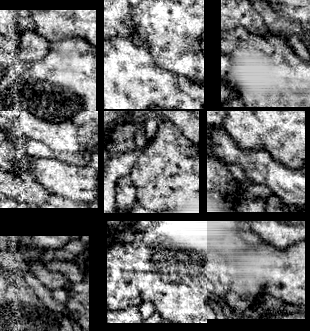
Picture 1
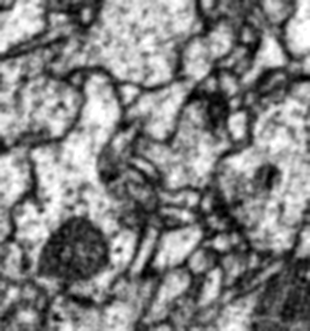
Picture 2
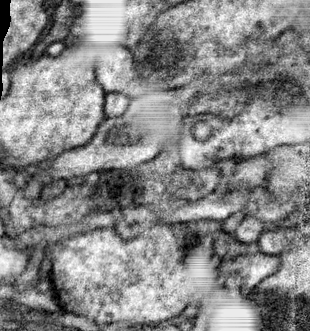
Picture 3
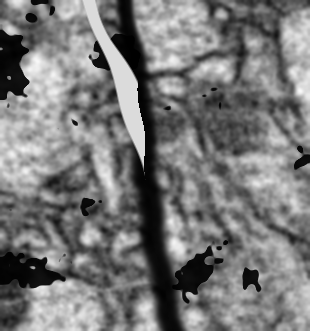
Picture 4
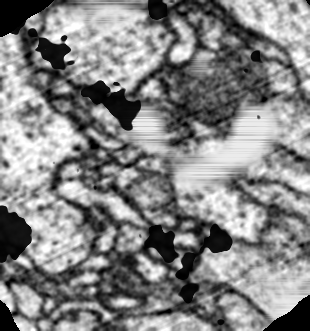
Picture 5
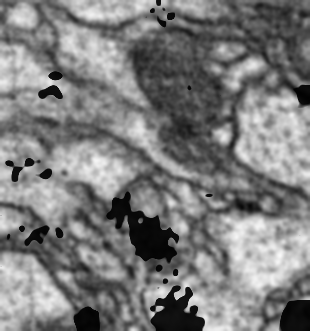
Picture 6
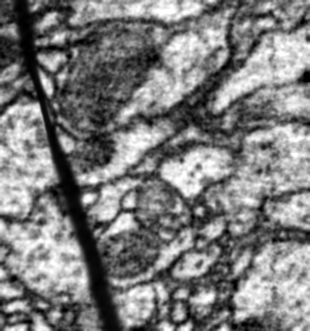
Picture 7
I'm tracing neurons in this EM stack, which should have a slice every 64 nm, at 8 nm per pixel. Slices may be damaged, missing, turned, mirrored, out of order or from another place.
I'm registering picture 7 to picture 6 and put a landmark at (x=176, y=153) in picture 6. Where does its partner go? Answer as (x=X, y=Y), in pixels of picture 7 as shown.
(x=107, y=157)

